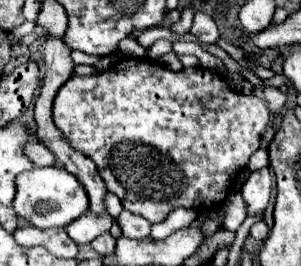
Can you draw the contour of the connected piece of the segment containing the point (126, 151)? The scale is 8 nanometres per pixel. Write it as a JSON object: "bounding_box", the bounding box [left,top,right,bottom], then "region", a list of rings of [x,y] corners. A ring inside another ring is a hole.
{"bounding_box":[52,58,270,222],"region":[[[124,58],[118,64],[114,64],[108,72],[100,72],[100,74],[92,74],[92,76],[72,76],[58,90],[58,94],[54,98],[52,114],[54,114],[56,128],[62,130],[62,136],[68,140],[70,148],[74,148],[76,152],[94,160],[106,188],[112,194],[116,194],[122,202],[128,198],[128,210],[136,212],[138,216],[144,216],[146,220],[152,220],[152,222],[162,222],[166,218],[166,214],[178,206],[202,210],[202,208],[214,208],[214,206],[222,204],[226,200],[226,194],[228,194],[232,182],[238,178],[238,172],[248,166],[250,156],[260,148],[262,132],[266,132],[268,120],[270,120],[270,110],[260,96],[246,96],[246,94],[230,88],[228,82],[224,78],[220,78],[220,74],[210,72],[208,68],[186,68],[182,72],[172,72],[172,70],[164,68],[162,64],[150,62],[146,58]]]}

